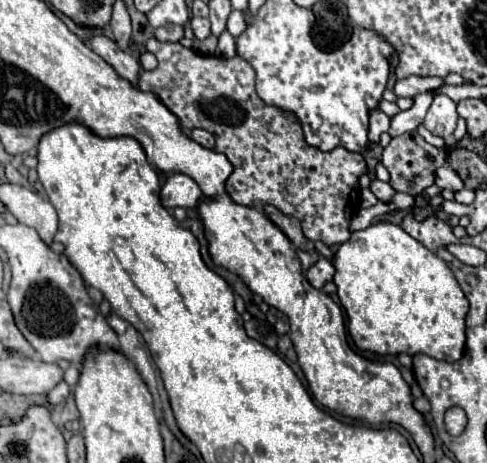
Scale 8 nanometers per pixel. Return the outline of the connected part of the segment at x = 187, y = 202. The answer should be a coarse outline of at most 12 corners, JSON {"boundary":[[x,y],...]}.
{"boundary":[[186,174],[160,192],[164,208],[196,208],[202,192]]}

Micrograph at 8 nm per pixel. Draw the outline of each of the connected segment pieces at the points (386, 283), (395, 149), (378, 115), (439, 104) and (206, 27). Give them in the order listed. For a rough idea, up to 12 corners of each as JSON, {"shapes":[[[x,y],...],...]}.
{"shapes":[[[382,220],[332,264],[348,330],[382,356],[462,358],[446,262]],[[416,130],[390,140],[382,164],[396,192],[418,196],[446,164]],[[374,108],[370,112],[368,141],[379,143],[380,134],[387,132],[390,118]],[[436,94],[424,126],[440,138],[456,130],[456,104]],[[192,18],[190,26],[198,40],[210,36],[208,18]]]}

